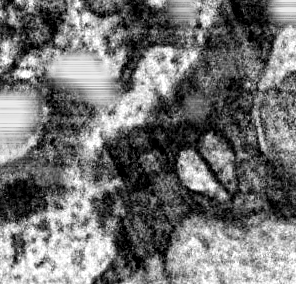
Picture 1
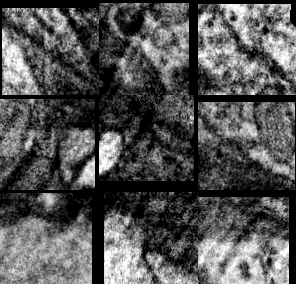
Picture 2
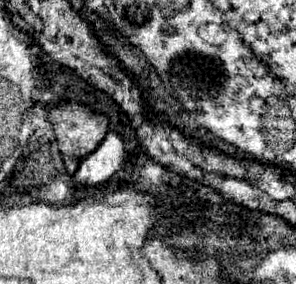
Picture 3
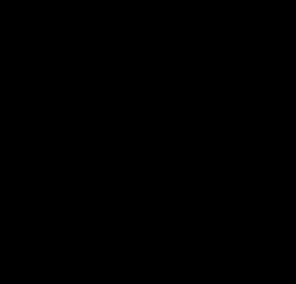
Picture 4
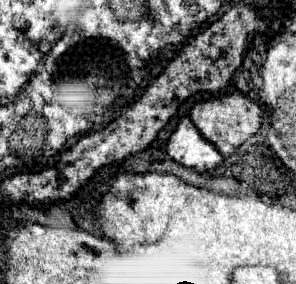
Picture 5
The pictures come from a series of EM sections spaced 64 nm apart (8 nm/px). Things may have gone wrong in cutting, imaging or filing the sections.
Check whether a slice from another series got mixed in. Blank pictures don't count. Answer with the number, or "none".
none

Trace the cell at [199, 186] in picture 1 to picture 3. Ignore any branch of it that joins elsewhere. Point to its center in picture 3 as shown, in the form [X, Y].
[109, 158]

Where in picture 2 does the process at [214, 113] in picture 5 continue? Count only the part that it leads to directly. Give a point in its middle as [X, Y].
[78, 144]

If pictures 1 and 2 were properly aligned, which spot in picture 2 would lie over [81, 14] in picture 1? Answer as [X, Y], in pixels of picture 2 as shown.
[209, 22]

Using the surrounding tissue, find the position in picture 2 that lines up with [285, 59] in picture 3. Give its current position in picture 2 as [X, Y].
[280, 61]

